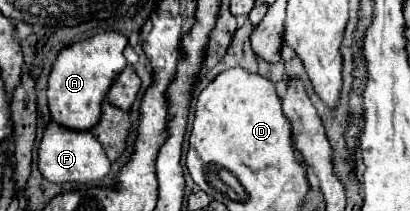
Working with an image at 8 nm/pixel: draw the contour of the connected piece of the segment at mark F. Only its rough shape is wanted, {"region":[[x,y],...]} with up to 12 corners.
{"region":[[50,122],[38,168],[54,184],[96,184],[110,160],[90,132]]}

